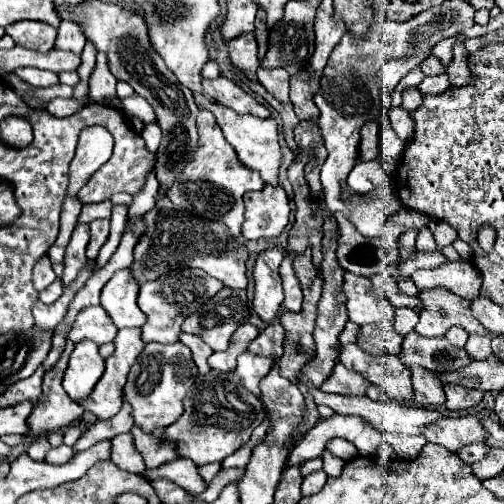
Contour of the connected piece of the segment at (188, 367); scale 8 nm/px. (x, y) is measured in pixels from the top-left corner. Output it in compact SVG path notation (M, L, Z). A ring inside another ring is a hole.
M149 342L145 350L137 356L131 366L127 384L125 384L125 400L133 406L133 418L139 428L145 432L161 432L169 424L173 424L183 412L183 398L191 384L197 378L197 366L193 362L191 350L181 344L157 344Z

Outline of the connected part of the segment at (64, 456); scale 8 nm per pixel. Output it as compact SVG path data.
M59 446L59 448L51 448L49 452L47 452L47 456L45 456L45 462L47 464L57 464L61 465L65 462L68 462L73 456L77 454L74 450L71 450L69 446Z

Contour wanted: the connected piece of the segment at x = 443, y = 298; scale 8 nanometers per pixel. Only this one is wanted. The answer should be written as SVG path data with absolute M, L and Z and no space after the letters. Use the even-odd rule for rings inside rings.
M433 288L433 290L425 290L419 292L419 298L423 300L423 310L421 310L421 318L419 324L415 328L415 332L419 336L445 336L445 332L451 326L461 326L465 328L469 334L485 334L495 338L495 334L489 334L471 314L469 308L469 300L451 294L449 290L441 290L441 288Z

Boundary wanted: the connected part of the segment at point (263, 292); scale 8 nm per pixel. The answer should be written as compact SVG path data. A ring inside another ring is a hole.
M281 246L265 250L259 254L255 262L255 300L253 308L263 322L271 322L277 318L283 302L283 288L279 278L279 266L285 252Z

